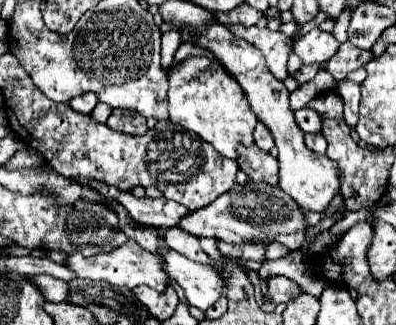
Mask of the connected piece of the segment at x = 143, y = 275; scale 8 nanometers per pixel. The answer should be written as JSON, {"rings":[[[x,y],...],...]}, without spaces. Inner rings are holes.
{"rings":[[[131,239],[125,245],[109,251],[109,253],[93,255],[93,257],[87,257],[87,259],[81,253],[73,253],[73,255],[67,257],[67,267],[71,271],[75,271],[79,279],[105,281],[105,283],[109,283],[113,287],[133,289],[133,287],[139,287],[139,285],[149,285],[149,287],[153,287],[153,289],[157,289],[161,293],[169,285],[169,275],[163,269],[161,257],[159,255],[151,255],[149,251],[145,251],[139,243],[133,243]]]}

